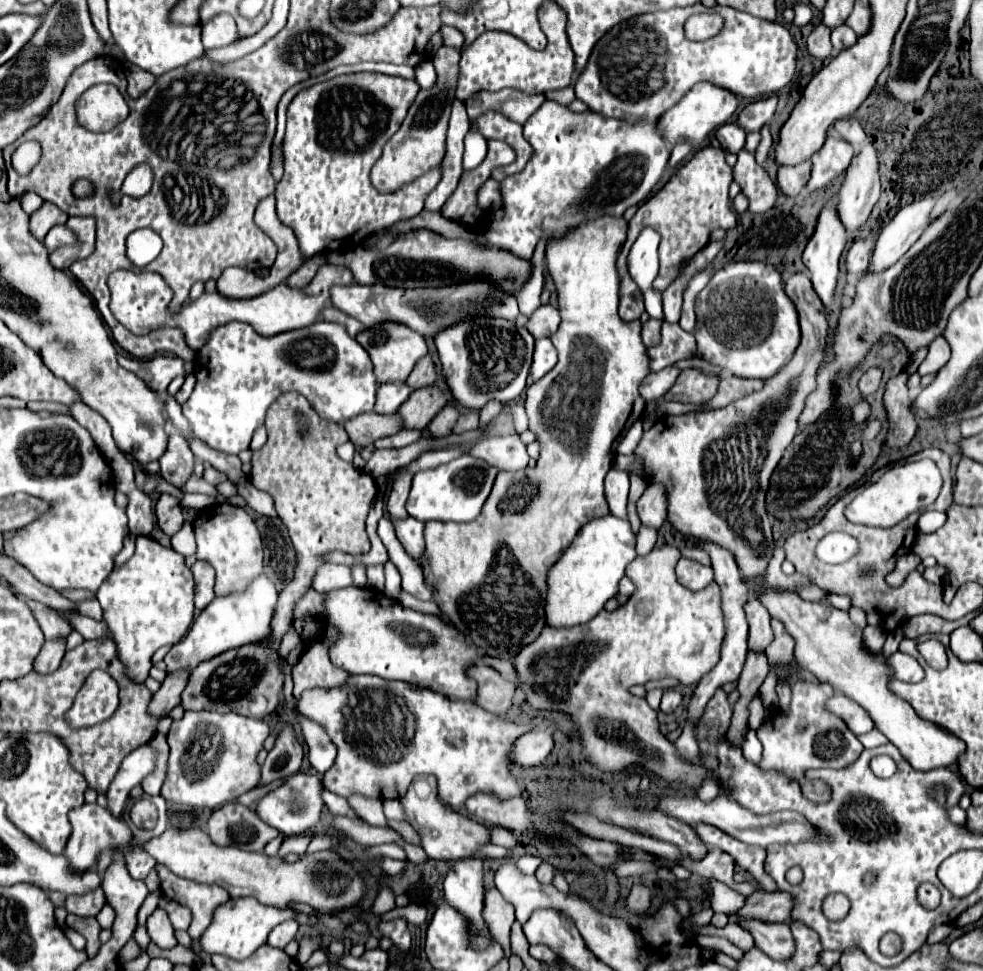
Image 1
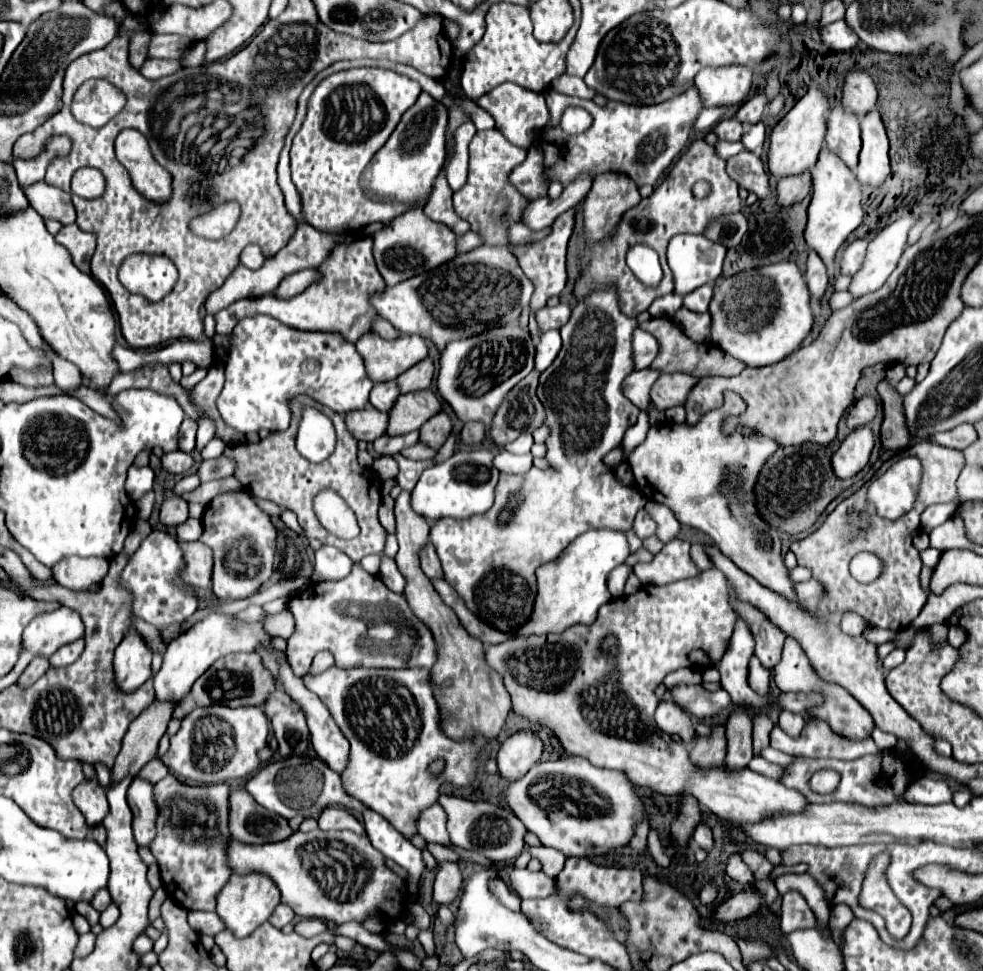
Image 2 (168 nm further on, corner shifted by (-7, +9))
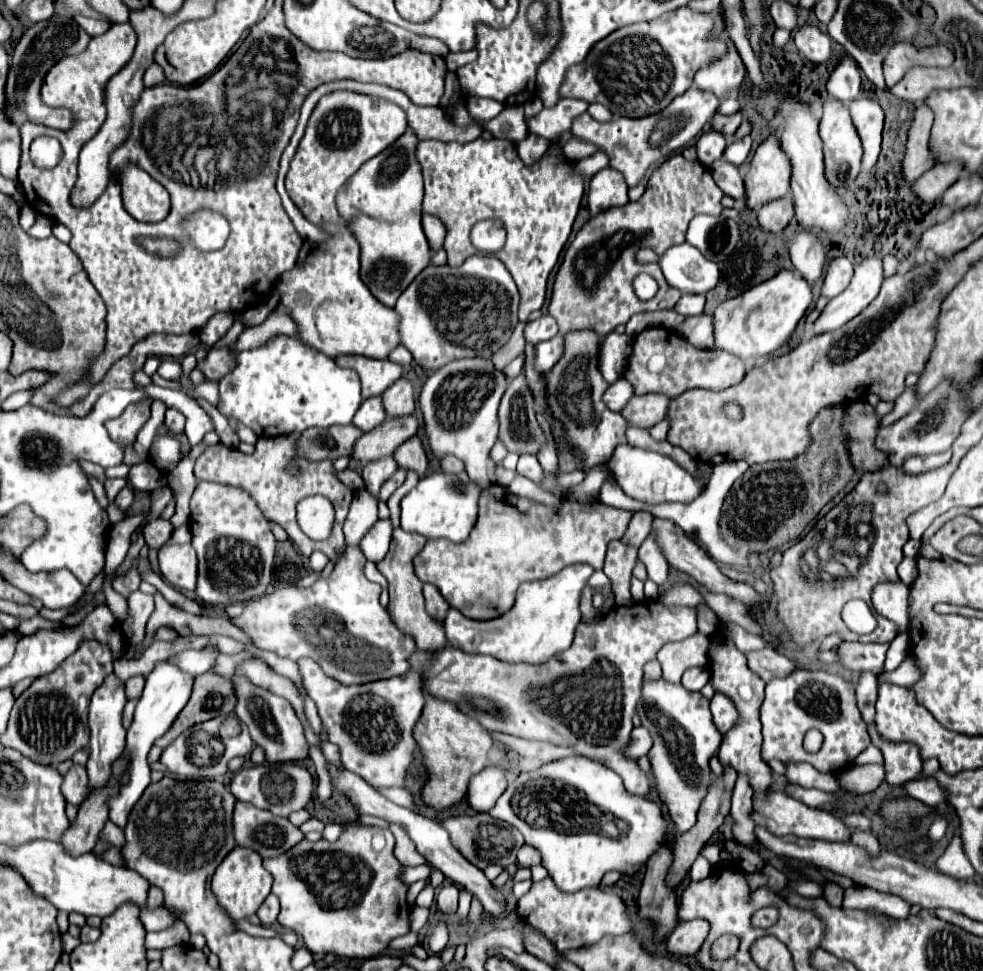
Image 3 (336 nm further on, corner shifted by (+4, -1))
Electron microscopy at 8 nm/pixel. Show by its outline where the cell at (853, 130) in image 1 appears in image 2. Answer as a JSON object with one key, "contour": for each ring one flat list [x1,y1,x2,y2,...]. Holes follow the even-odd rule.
{"contour":[[860,69,848,71,848,75,844,79,842,95,844,95,842,105,846,109,854,111,856,115,868,113,876,105,876,99,878,99,878,91,876,91,872,77]]}

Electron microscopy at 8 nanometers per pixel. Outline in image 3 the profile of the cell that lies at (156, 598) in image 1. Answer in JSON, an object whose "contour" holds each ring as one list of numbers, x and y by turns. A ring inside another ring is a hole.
{"contour":[[115,673,107,675,107,679,97,687,97,691,91,697,89,707,89,729,91,729,91,755,87,761,87,773,91,779,91,789,99,787,101,783,107,783,107,777,111,773,111,763,121,755,125,749,125,729,121,725,121,713,127,705,125,695,125,683,117,679]]}

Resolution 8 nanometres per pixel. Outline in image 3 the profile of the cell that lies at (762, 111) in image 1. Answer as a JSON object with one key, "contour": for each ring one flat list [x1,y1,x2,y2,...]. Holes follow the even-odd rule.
{"contour":[[735,113,735,115,729,115,729,117,715,115,713,117,713,129,719,131,719,133,723,133,725,137,733,137,735,131,739,129,741,121,743,121,743,115,741,113]]}

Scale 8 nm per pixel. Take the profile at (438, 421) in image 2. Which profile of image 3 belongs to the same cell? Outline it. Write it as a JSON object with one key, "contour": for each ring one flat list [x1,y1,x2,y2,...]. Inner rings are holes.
{"contour":[[415,435,411,439,407,439,407,443,403,443,397,451,395,451,395,461,399,463,399,467,405,469,413,469,419,473,419,477,425,475,427,467,429,467,429,459,425,453,425,447,421,443,421,439]]}

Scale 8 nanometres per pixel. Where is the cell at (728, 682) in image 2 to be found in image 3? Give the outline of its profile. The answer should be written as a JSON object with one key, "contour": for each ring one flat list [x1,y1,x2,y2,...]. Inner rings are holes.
{"contour":[[723,693,713,695,711,713,713,713,713,721,721,733,727,733,731,727,735,727,737,719,739,719,739,711,737,711,735,703,727,701,727,697]]}

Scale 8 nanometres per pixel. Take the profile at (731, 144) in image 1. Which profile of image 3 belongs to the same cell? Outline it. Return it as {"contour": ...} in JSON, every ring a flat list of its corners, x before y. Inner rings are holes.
{"contour":[[707,131,703,133,699,139,697,139,697,155,699,155,699,161,709,167,713,161,721,159,723,157,723,151,727,147,727,141,725,141,725,135,719,133,719,131]]}

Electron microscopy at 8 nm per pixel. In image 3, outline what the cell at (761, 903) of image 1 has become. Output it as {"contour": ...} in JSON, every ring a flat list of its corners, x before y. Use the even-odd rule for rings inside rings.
{"contour":[[703,919,683,921,667,939,667,949,675,955,693,955,701,949,709,935,709,923]]}

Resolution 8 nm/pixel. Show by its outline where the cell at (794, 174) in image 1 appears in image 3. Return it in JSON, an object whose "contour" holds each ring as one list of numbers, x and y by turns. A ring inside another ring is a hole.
{"contour":[[791,195,783,197,783,199,775,199,771,203,765,203,757,211,759,225,765,231,771,231,771,233,783,231,789,225,791,219,793,219,793,201,791,201]]}

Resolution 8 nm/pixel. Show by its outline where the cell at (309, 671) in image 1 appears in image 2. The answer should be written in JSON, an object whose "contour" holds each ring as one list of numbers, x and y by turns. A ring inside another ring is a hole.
{"contour":[[320,651,320,653,314,657,314,661,312,661,310,673,322,673,322,671,326,671,326,669,332,667,332,665,334,665,334,657,332,657,332,653]]}

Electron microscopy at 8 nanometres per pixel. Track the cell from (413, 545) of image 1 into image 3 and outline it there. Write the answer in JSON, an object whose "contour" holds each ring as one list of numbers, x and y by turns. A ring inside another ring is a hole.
{"contour":[[425,583,423,585,423,595,425,595,425,605,427,605,429,615,433,615,435,619,443,621,447,609,449,609,449,603,443,599,443,595,439,593,439,589,435,589,433,585]]}

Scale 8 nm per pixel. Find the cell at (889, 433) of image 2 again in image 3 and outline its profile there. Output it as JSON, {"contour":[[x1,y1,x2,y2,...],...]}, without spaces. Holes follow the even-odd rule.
{"contour":[[853,401,847,407,847,417,843,421,849,433,849,451,855,469,863,471,879,471,885,461,887,453,875,447,875,437,879,431,879,415,867,401]]}

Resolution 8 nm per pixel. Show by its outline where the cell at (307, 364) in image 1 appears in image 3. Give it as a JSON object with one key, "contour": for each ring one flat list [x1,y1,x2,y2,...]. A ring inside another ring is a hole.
{"contour":[[275,335,261,347,241,351,237,355,237,365,233,367,233,371,219,381,219,395,221,399,217,409,227,419,235,419,241,425,253,429,257,437,277,437,287,435,291,431,305,431,309,427,347,425,353,421,353,415,363,403,361,383,353,369,339,367,327,355,287,335]]}

